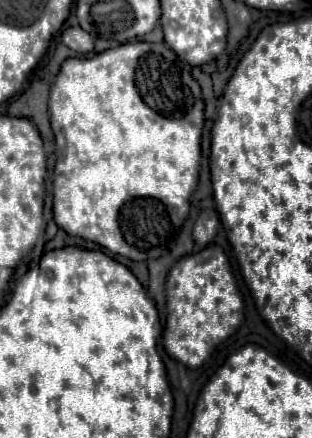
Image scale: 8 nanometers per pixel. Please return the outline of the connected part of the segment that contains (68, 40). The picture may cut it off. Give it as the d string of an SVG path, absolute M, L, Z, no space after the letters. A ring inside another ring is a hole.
M76 26L76 28L66 28L64 34L62 34L62 42L64 42L68 48L72 48L72 50L76 50L76 52L80 52L80 54L92 52L92 48L94 48L92 36L90 36L88 32L84 32L80 26Z

